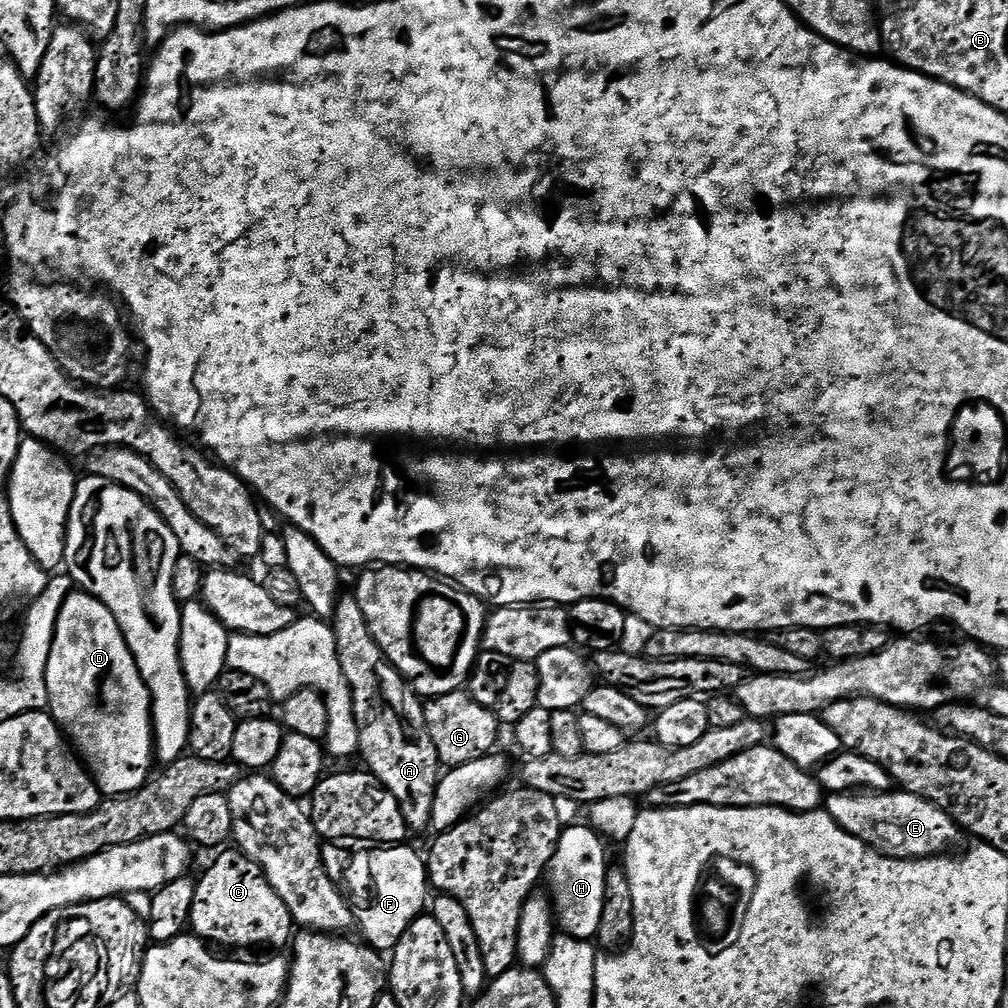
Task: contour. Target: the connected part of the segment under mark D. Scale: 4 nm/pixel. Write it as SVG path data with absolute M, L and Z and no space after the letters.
M74 590L66 602L62 602L44 686L48 689L47 711L52 713L61 732L78 749L78 755L91 774L92 781L100 787L105 797L129 796L148 783L154 765L152 695L148 693L146 682L126 646L114 614L89 592Z

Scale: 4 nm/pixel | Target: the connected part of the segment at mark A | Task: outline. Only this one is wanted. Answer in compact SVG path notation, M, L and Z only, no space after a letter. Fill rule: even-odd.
M344 594L337 599L330 627L336 639L340 665L352 691L352 713L360 731L359 755L368 763L365 764L367 771L394 794L409 829L413 833L429 831L442 765L426 726L421 697L412 691L398 669L389 664L384 651L370 634L366 614L362 614L362 606L355 595Z

